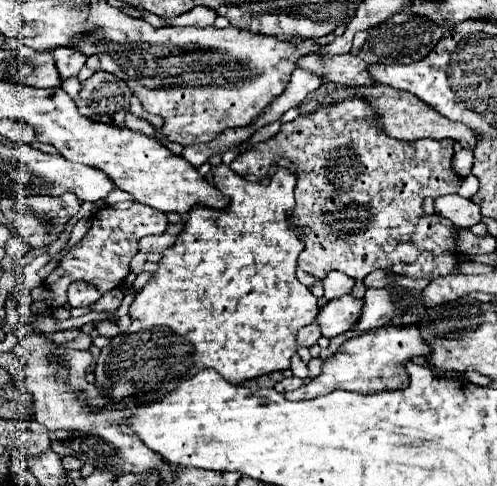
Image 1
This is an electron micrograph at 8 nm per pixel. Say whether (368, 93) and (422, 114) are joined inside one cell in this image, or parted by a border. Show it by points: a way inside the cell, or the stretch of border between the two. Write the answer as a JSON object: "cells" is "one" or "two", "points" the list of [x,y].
{"cells":"one","points":[[378,103],[410,109]]}

